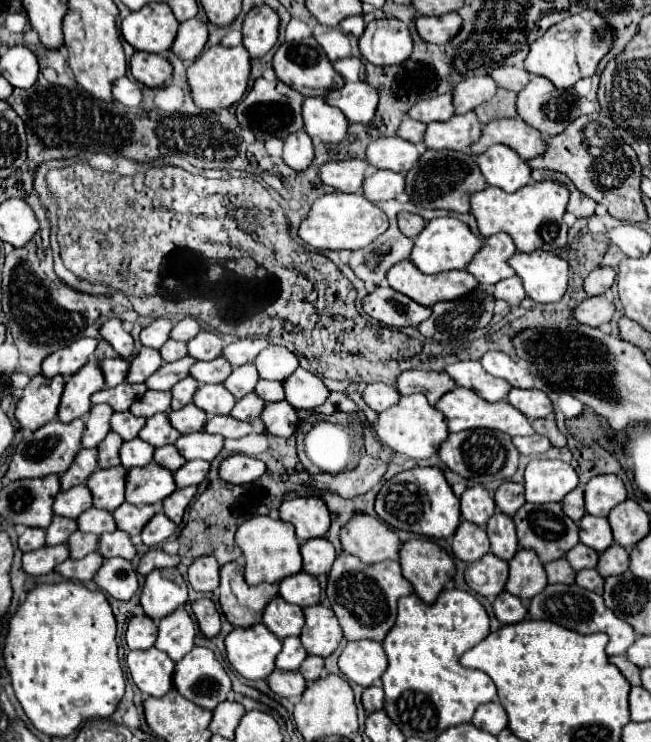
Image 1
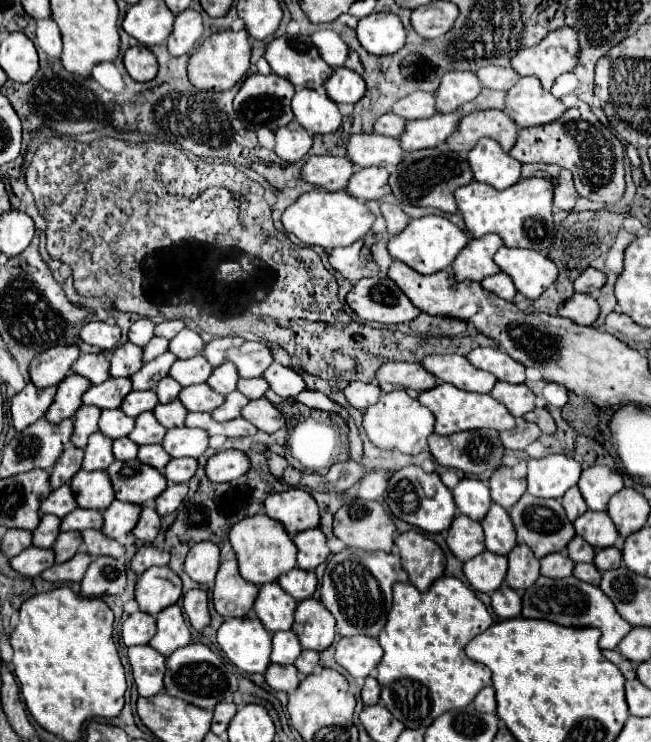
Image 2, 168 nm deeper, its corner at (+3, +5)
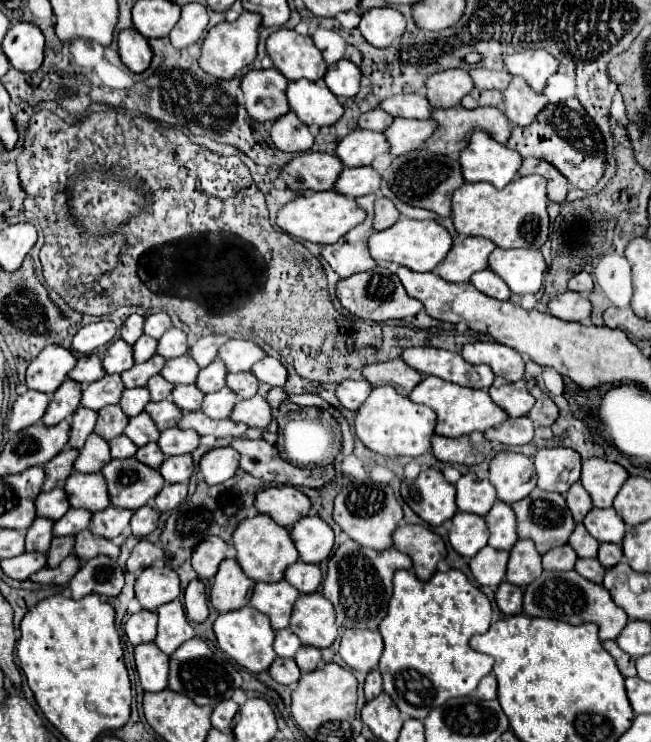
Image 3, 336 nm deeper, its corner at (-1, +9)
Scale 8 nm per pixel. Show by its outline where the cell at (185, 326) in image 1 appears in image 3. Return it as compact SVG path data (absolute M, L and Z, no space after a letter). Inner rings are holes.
M156 312L156 314L150 314L146 316L146 326L144 326L144 332L152 338L160 338L168 328L172 328L172 320L166 312Z

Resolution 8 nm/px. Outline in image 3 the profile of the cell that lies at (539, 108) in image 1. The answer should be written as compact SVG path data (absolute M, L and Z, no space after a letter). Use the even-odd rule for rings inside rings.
M514 76L504 90L504 114L516 126L528 126L536 114L548 104L548 98L528 86L526 80Z

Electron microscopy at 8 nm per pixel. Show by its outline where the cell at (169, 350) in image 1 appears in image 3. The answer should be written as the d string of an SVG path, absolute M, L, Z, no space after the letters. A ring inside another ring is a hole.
M144 334L132 348L134 348L134 362L146 362L146 360L150 360L152 354L156 354L158 340Z

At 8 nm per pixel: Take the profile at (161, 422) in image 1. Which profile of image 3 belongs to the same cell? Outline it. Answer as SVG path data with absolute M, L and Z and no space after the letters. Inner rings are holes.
M142 412L134 418L130 418L128 426L124 428L124 434L136 446L144 446L148 442L158 442L158 438L160 438L160 430L156 428L156 422L152 420L152 416L148 412Z

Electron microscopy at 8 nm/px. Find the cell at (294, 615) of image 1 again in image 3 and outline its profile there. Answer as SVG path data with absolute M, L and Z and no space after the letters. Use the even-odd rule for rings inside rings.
M286 580L272 584L256 582L250 604L272 620L274 630L280 630L290 624L292 606L298 596L300 592L296 592L296 588L292 588Z

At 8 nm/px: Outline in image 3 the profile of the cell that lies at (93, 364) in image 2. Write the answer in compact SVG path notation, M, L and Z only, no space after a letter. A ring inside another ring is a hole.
M82 354L78 356L78 364L76 368L72 368L72 372L68 372L68 378L80 382L80 384L90 384L96 382L104 376L104 368L102 368L102 360L96 354Z

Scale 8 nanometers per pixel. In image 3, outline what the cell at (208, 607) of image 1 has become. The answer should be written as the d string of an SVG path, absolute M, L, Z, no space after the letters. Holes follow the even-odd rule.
M192 580L184 590L184 608L192 622L204 622L208 618L208 602L204 584L200 580Z

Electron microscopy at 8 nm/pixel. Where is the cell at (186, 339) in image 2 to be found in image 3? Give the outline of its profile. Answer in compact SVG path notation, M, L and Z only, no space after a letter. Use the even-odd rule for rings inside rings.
M170 328L160 340L158 340L158 354L164 358L178 358L188 354L190 344L188 344L188 336L184 330L180 328Z

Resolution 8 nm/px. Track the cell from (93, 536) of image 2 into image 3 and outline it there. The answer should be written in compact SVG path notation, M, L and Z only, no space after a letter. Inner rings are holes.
M82 530L76 534L76 546L74 546L74 554L80 558L80 560L90 560L94 556L112 556L114 560L120 556L120 546L112 544L110 540L106 538L100 538L100 536L94 536L90 530Z

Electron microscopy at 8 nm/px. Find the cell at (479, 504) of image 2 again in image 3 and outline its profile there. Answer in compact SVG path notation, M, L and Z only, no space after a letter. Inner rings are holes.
M474 472L464 474L456 482L456 490L458 490L456 494L458 508L478 516L484 516L486 512L490 512L490 508L498 500L492 484L488 480L480 480Z

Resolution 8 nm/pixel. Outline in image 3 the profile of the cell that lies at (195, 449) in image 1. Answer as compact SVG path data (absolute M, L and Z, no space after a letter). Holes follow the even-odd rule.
M182 428L166 430L166 432L162 432L162 436L158 440L158 446L166 456L182 454L182 452L176 452L176 450L194 452L198 448L198 444L200 444L200 434L192 432L192 430L182 430Z

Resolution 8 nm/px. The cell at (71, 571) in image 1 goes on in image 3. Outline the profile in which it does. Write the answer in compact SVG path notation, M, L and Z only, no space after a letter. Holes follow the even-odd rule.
M70 554L58 568L42 568L40 572L36 572L36 576L30 576L30 580L40 584L68 584L80 570L80 566L80 558Z

